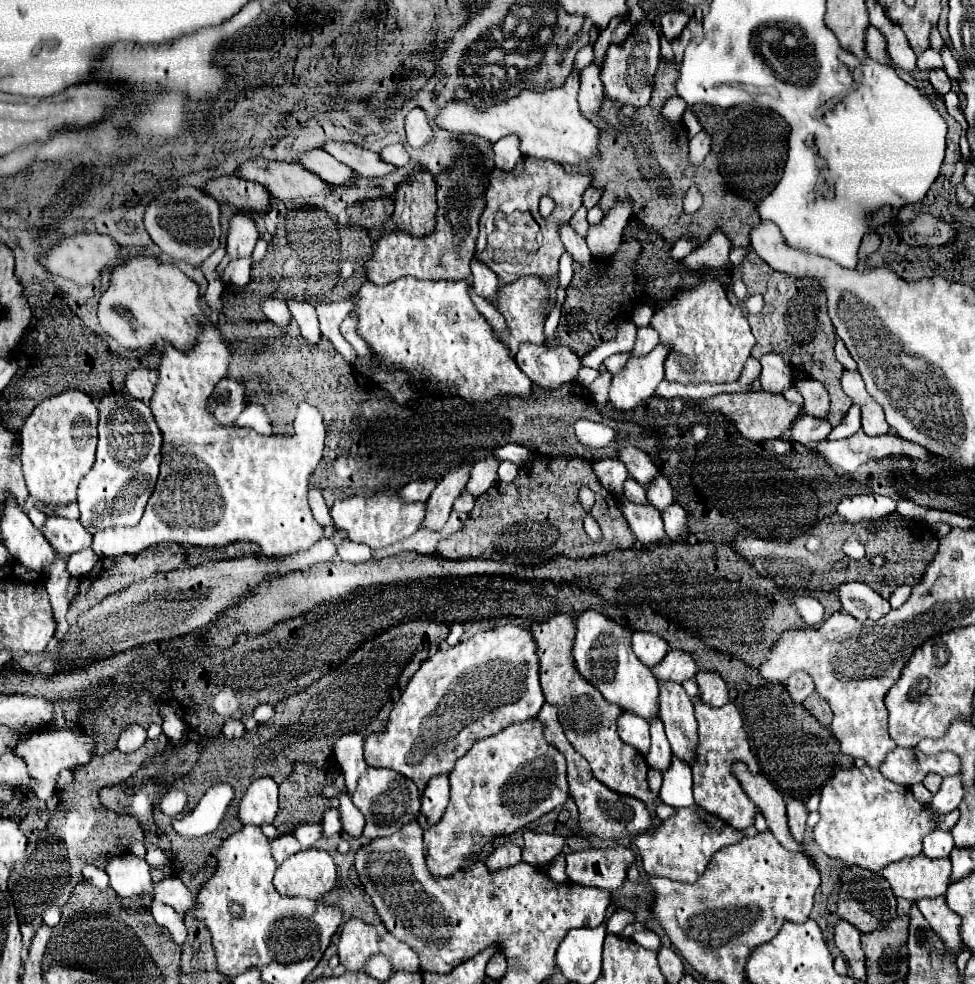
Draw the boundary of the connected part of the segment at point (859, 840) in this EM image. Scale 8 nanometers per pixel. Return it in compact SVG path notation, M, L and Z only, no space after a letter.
M869 766L837 772L821 792L819 814L821 820L813 834L821 850L873 872L881 872L897 860L919 856L921 842L931 830L949 830L959 818L959 810L933 814L931 806L917 802L907 786L891 782Z

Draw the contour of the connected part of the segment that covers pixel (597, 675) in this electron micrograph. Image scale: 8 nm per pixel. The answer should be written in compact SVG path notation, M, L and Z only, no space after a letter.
M587 610L577 618L577 632L573 638L573 662L577 672L595 684L609 704L617 704L627 712L651 722L659 718L659 686L651 670L631 650L631 630L619 626L611 618Z

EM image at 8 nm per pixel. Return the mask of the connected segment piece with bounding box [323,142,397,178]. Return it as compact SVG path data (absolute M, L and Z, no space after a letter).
M327 142L323 146L323 150L329 152L331 156L335 156L339 162L353 168L363 178L385 178L397 170L397 166L383 162L377 152L365 150L365 148L355 146L355 144Z

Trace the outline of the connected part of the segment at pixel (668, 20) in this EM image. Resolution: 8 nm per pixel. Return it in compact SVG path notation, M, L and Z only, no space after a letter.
M669 10L665 14L661 14L661 30L667 36L667 40L673 40L681 34L681 30L687 26L689 16L683 10Z

